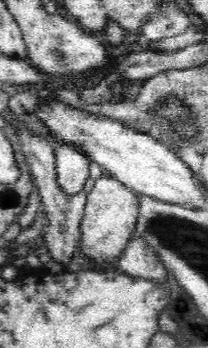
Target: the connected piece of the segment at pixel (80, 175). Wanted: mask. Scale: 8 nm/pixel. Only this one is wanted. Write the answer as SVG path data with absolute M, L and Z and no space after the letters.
M57 148L56 171L61 191L65 191L67 195L81 191L89 177L90 162L82 152L74 151L74 148Z

